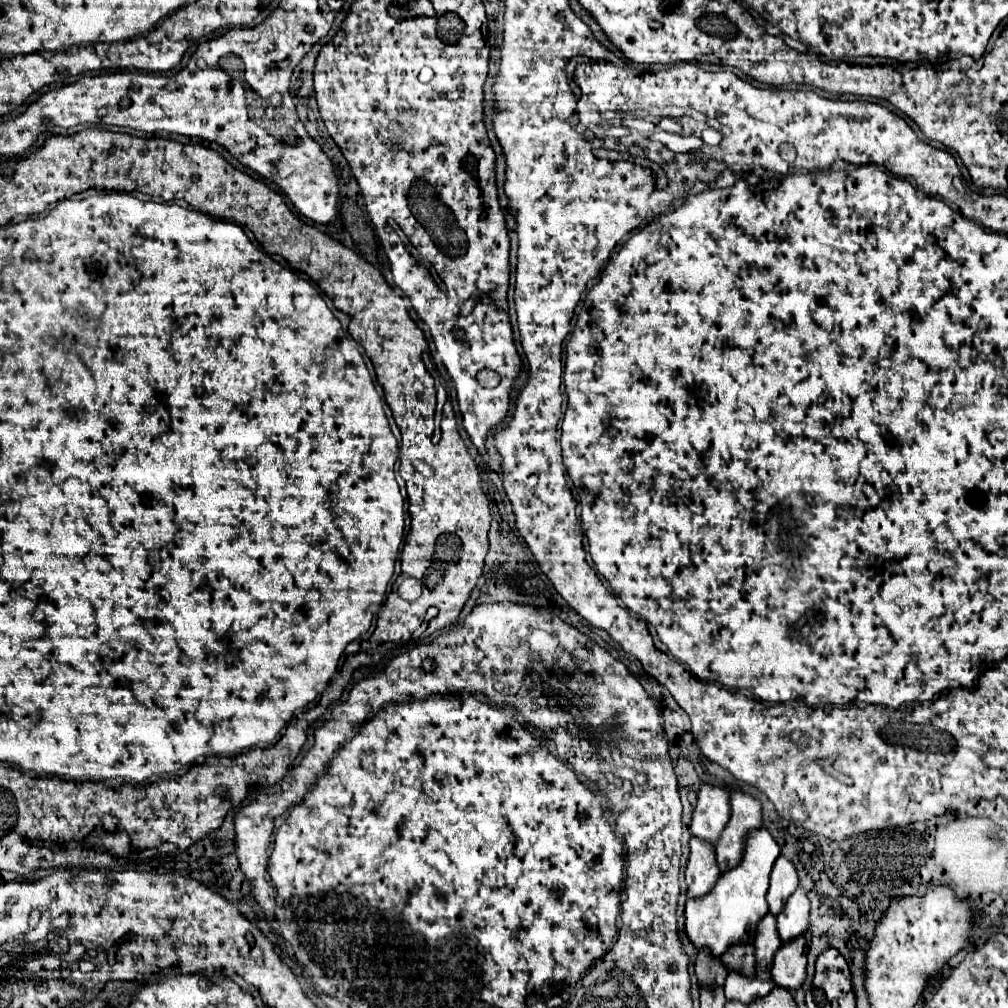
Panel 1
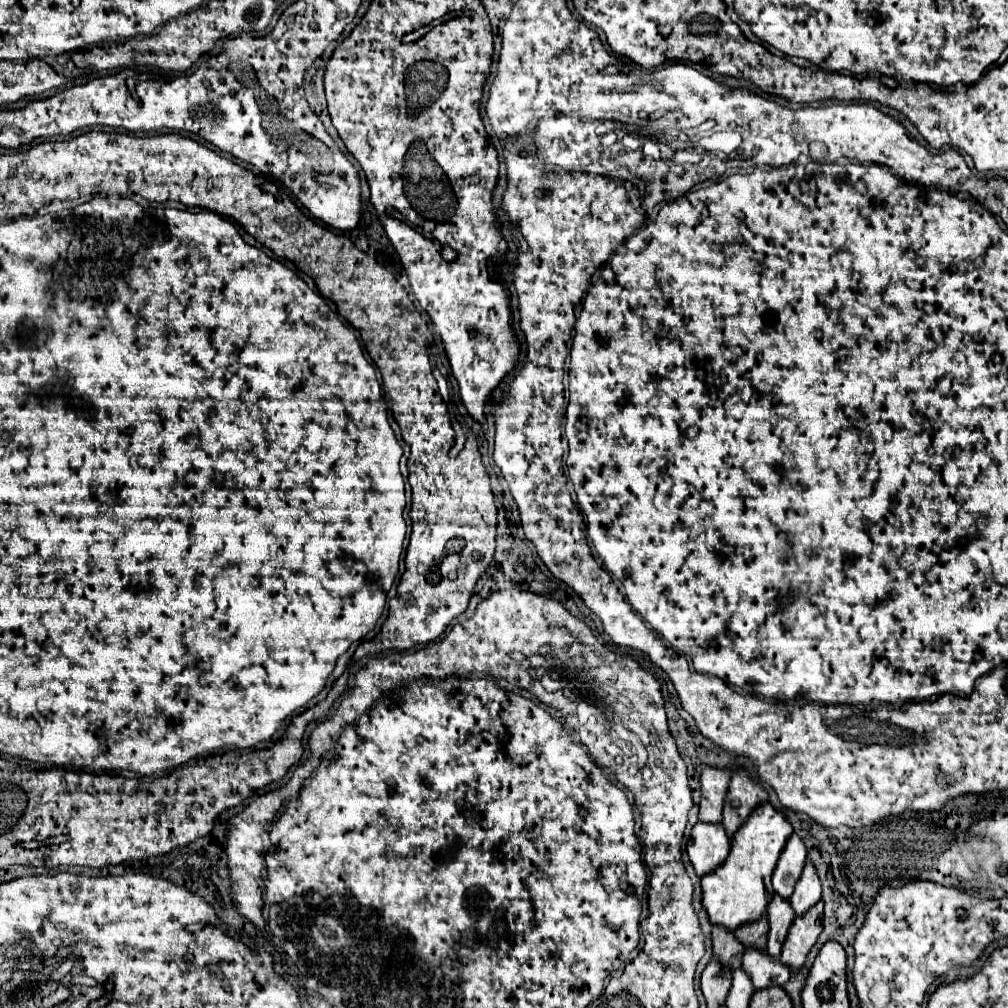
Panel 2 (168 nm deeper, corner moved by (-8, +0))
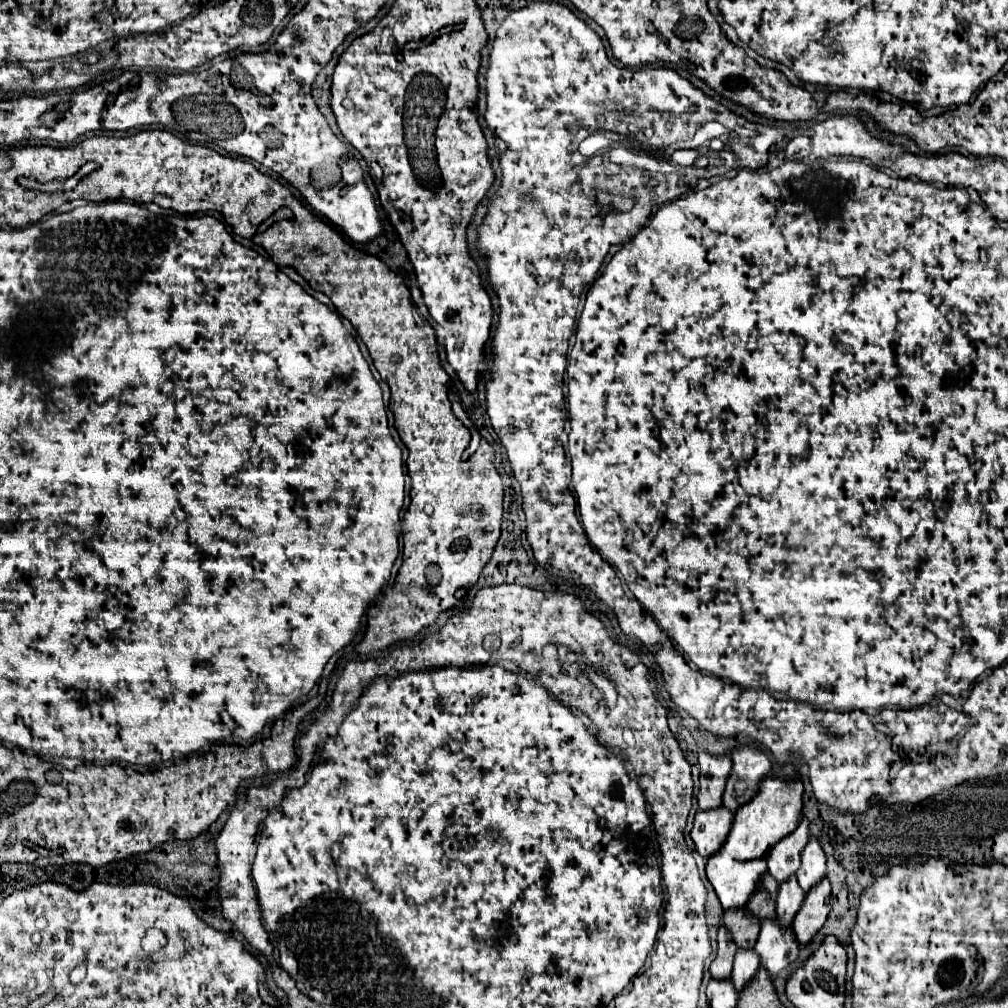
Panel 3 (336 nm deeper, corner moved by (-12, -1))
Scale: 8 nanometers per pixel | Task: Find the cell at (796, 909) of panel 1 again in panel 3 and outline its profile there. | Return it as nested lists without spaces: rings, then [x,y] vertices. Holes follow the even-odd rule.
[[[810,839],[808,845],[802,851],[802,865],[796,873],[796,879],[804,893],[810,893],[812,887],[816,887],[826,877],[826,857],[816,839]]]

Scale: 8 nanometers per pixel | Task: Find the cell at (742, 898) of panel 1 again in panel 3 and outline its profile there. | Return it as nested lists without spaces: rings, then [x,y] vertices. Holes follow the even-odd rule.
[[[768,775],[768,781],[764,781],[764,789],[756,793],[744,809],[734,817],[734,825],[730,829],[730,835],[726,839],[726,845],[712,855],[706,863],[706,875],[710,885],[714,887],[722,909],[742,909],[750,901],[752,893],[760,889],[762,877],[768,873],[766,857],[768,851],[782,841],[786,835],[790,835],[796,825],[802,821],[802,783],[800,781],[782,781],[774,775]]]

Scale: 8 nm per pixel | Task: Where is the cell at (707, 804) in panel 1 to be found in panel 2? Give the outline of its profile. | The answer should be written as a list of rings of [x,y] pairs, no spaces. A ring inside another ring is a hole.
[[[704,768],[700,776],[700,822],[710,822],[718,824],[722,822],[722,806],[724,798],[728,792],[728,782],[730,782],[730,770],[728,768]]]

